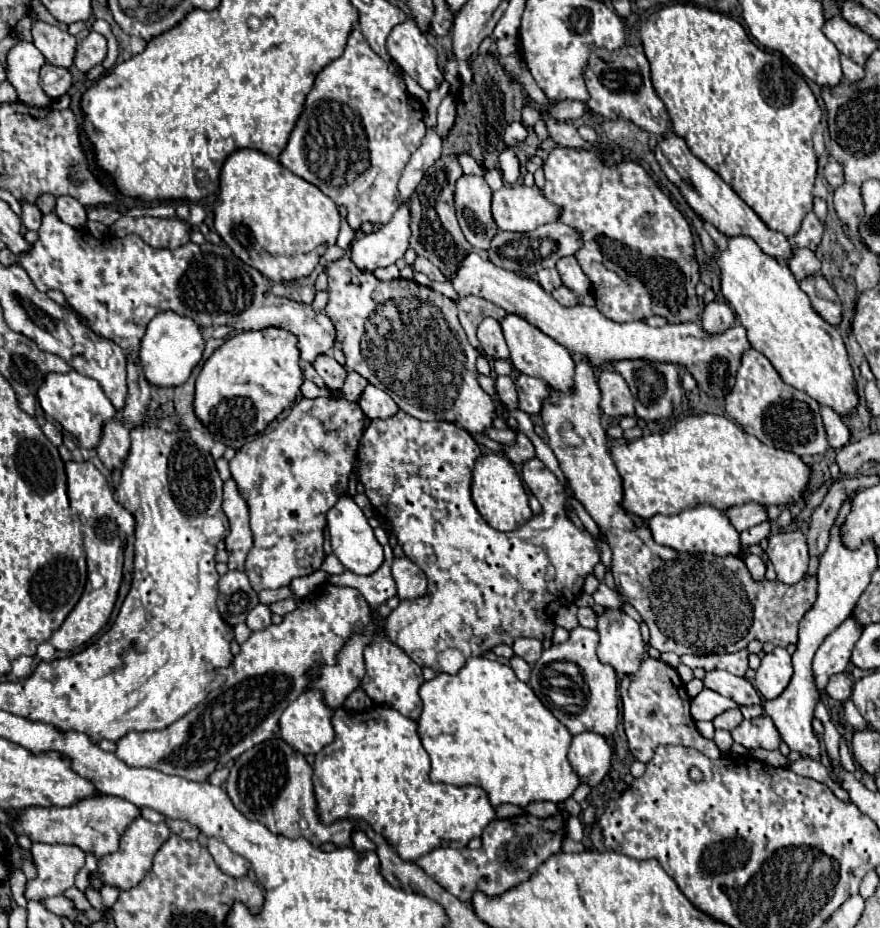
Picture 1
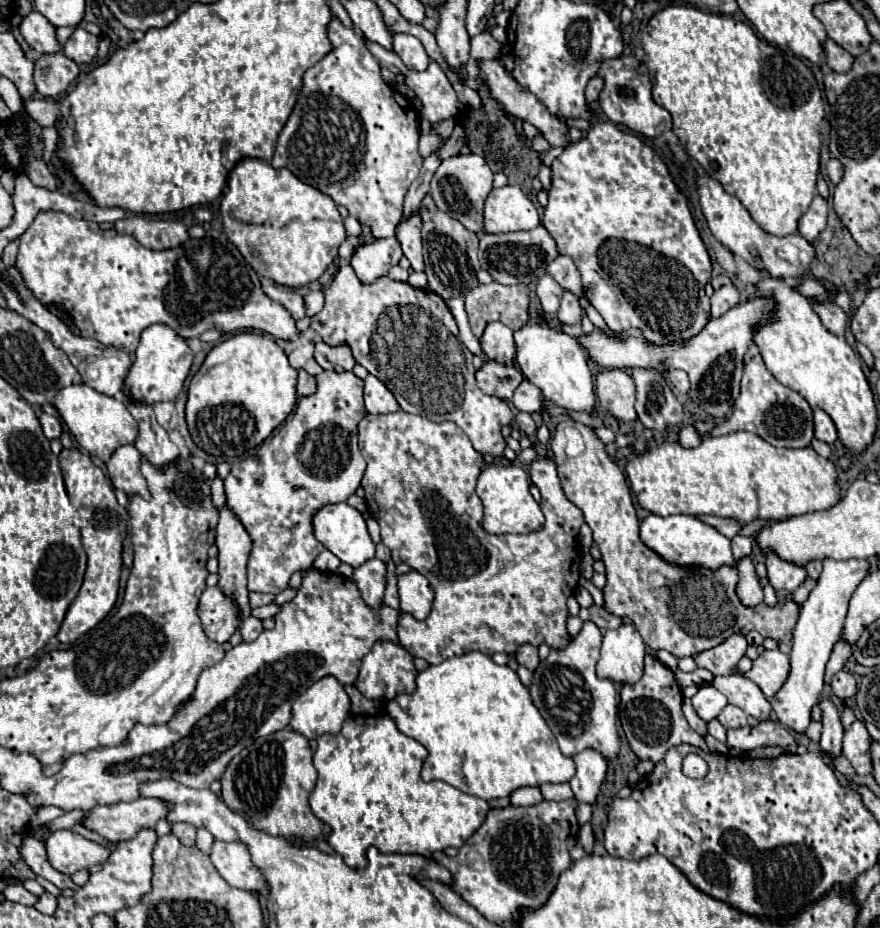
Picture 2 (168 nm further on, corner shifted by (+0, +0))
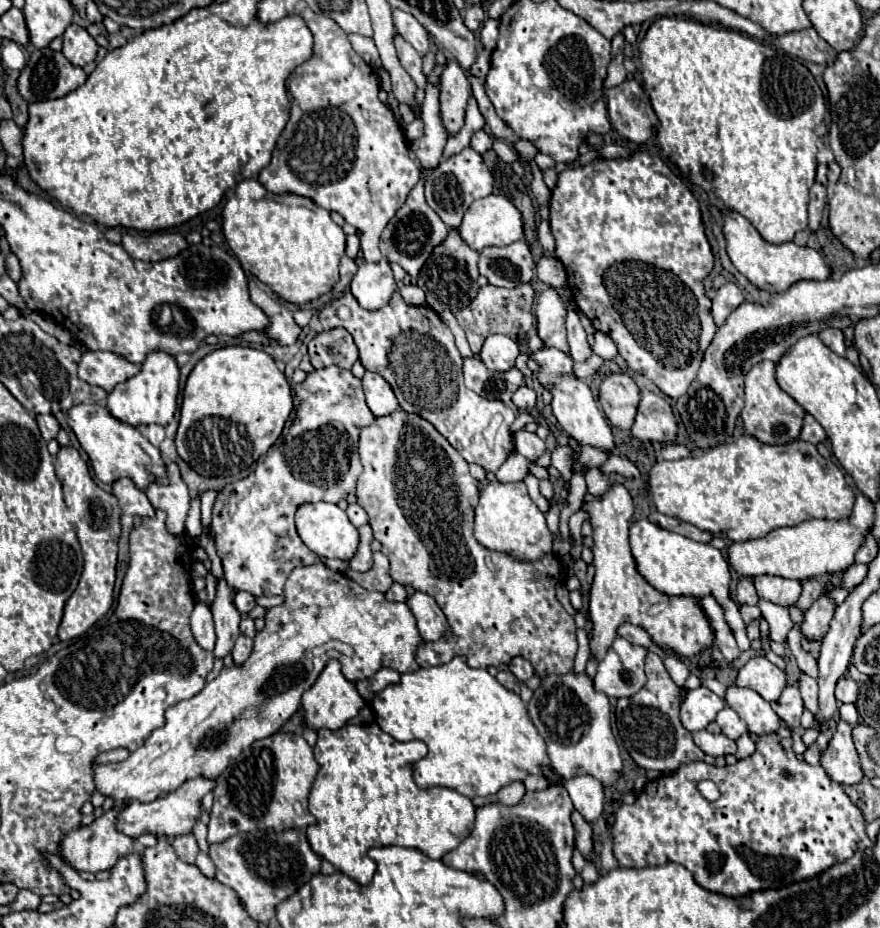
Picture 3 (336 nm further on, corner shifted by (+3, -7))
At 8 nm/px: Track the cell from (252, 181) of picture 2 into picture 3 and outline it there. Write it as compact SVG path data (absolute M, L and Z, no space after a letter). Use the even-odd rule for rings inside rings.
M256 177L244 179L237 184L233 197L225 203L222 213L222 231L230 249L238 257L242 269L252 271L254 277L266 283L284 301L304 305L324 293L330 293L332 287L338 283L338 263L345 254L346 235L342 227L334 223L330 213L308 197L294 195L294 193L274 195Z

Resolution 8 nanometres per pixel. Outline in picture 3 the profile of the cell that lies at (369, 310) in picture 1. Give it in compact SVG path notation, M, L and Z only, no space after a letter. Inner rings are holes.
M346 291L326 305L318 313L318 319L324 331L344 327L354 337L364 369L380 373L392 385L400 407L406 413L416 413L430 421L468 463L478 463L486 471L498 471L514 451L514 439L510 435L514 411L502 401L488 401L466 389L462 375L464 359L454 345L452 331L426 305L408 305L396 291L382 309L368 311ZM338 307L348 307L350 319L340 319Z

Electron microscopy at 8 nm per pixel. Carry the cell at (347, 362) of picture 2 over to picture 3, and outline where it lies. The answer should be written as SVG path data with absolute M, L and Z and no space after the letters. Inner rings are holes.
M330 329L318 333L308 343L308 353L314 369L322 369L326 365L350 369L358 361L358 349L346 329Z

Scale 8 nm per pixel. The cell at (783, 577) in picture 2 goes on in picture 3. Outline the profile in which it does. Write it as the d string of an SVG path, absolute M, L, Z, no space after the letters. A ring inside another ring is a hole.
M758 575L758 577L754 577L754 585L758 591L758 597L784 605L784 607L794 605L802 591L800 581L784 579L784 577L776 577L776 575Z

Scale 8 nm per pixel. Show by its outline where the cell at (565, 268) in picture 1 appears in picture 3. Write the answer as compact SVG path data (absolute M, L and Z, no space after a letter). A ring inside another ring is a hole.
M540 257L536 265L536 275L540 281L554 289L568 289L564 265L556 257Z

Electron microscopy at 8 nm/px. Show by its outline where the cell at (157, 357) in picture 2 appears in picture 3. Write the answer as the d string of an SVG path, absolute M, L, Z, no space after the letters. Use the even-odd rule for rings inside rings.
M152 351L144 359L140 373L136 377L130 377L128 381L114 387L114 391L108 395L108 411L118 417L120 421L128 425L166 425L172 421L176 413L176 401L178 401L178 381L180 381L180 367L176 359L164 351Z

